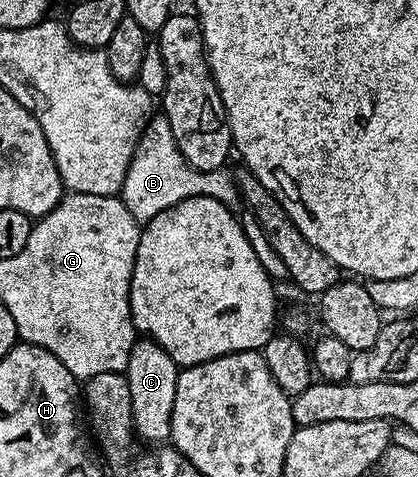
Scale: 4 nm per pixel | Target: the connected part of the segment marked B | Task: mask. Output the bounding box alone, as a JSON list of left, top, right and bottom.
[119,116,241,224]

